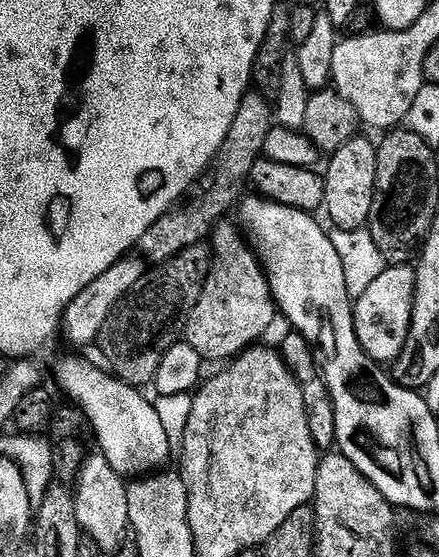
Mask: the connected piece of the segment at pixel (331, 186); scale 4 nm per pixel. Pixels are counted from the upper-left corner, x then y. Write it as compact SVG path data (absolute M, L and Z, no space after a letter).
M355 137L349 139L340 149L329 156L330 164L324 170L324 212L339 231L361 231L369 224L372 213L372 201L376 189L376 161L378 148L372 142Z

